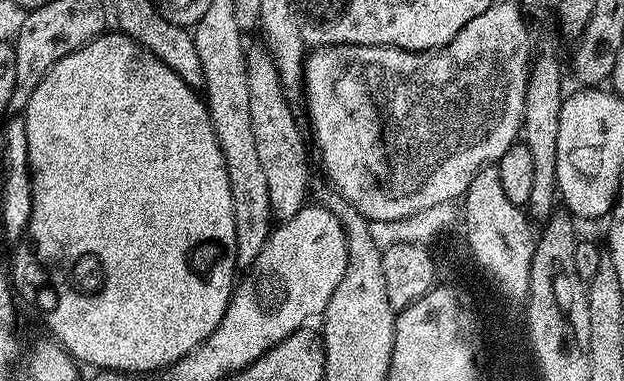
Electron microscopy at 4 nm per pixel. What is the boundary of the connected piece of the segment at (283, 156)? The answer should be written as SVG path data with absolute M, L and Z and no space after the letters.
M264 48L248 50L245 58L245 70L247 71L247 87L251 91L251 131L255 131L255 148L259 151L259 163L263 163L263 175L267 175L267 191L271 199L271 207L273 208L273 216L277 219L293 217L302 207L307 204L308 195L311 193L311 185L309 189L309 157L305 154L305 137L301 134L301 129L297 126L297 117L294 106L289 104L289 100L285 97L284 91L281 89L281 76L277 73L277 68L273 62L272 56Z

